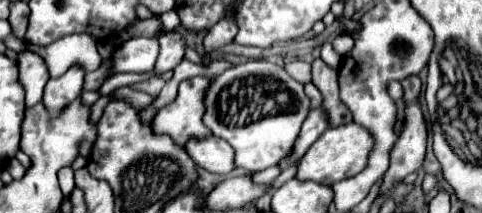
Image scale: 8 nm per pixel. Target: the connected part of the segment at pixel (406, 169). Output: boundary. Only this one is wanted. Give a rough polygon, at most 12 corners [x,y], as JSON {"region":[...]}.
{"region":[[421,80],[403,82],[405,120],[391,150],[381,194],[421,168],[427,124]]}

